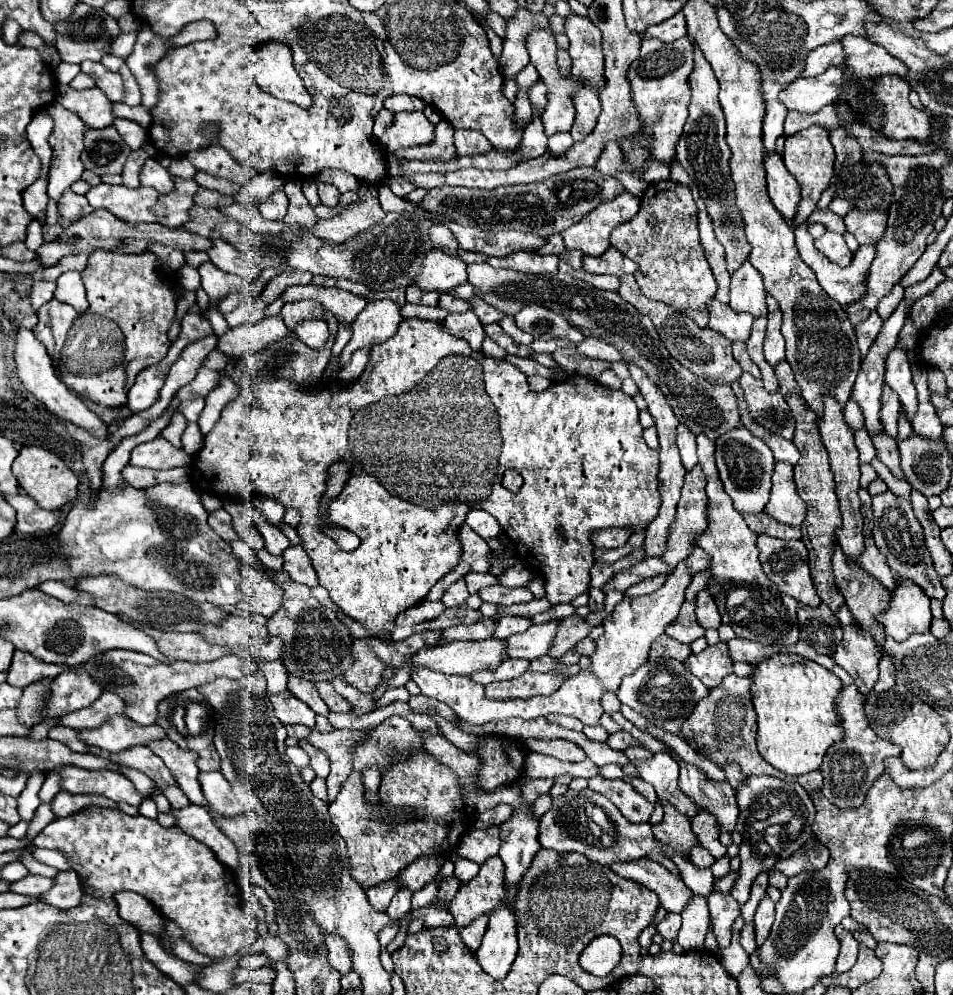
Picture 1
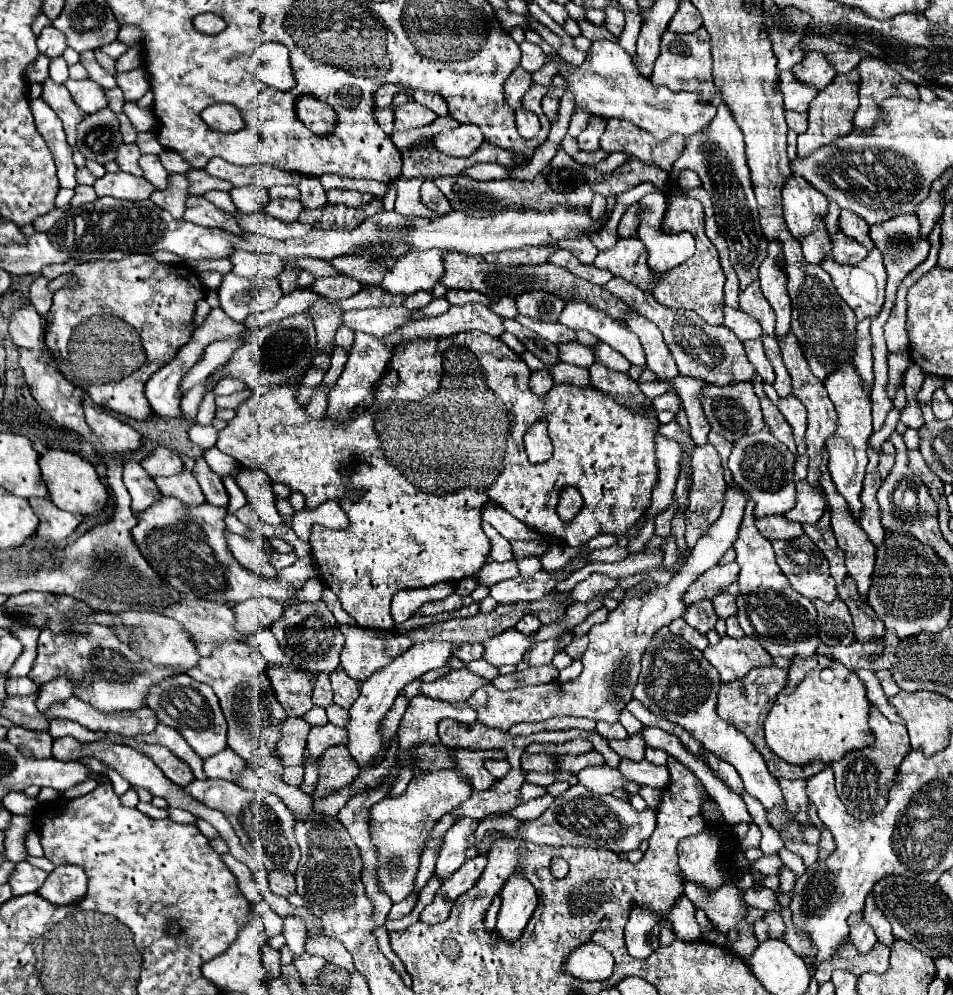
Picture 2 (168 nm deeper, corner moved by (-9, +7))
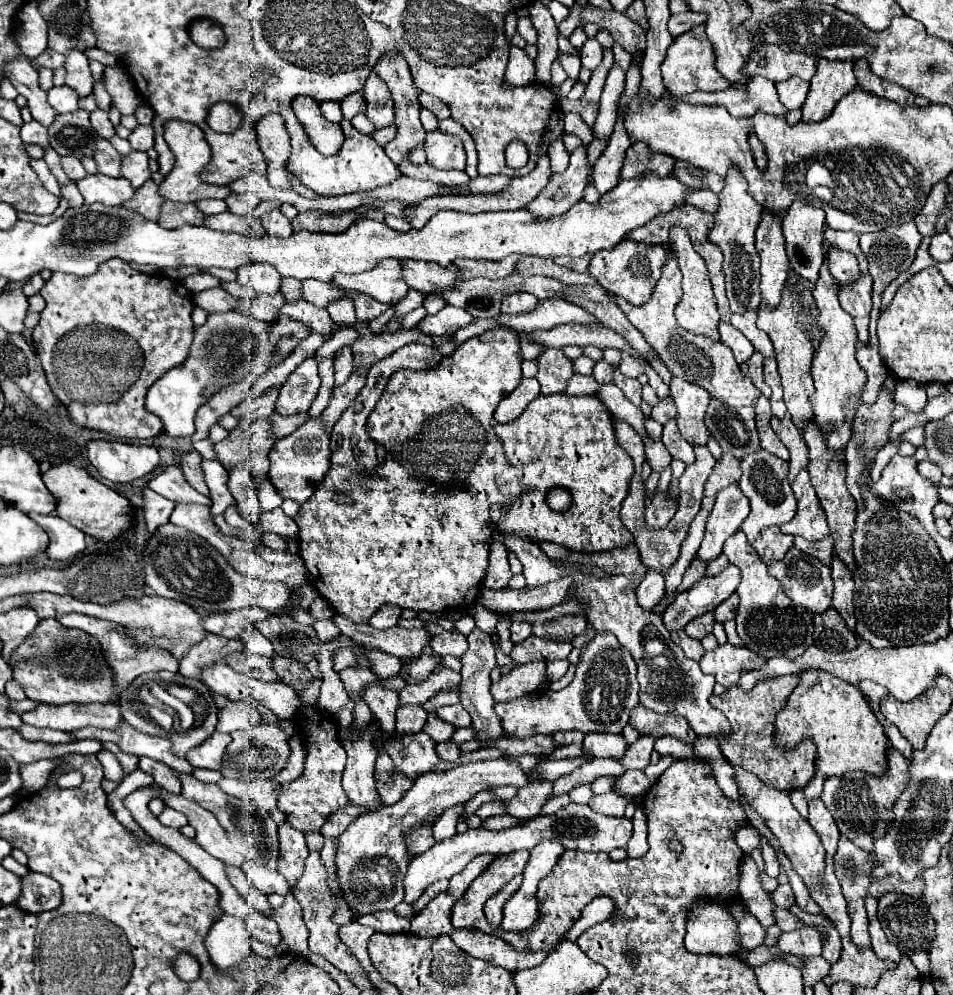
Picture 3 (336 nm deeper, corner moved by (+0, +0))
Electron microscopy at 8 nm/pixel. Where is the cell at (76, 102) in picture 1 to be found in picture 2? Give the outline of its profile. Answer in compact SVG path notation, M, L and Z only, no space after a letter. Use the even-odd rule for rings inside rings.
M67 80L65 88L71 92L73 102L85 114L93 114L93 112L107 106L105 90L99 84L95 84L93 80Z

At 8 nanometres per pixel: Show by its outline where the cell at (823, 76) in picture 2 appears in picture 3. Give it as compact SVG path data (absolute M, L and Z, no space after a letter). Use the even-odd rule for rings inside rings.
M790 77L786 81L780 81L780 83L776 83L776 87L778 87L778 97L788 111L800 109L808 97L808 91L810 91L810 83L802 81L798 77Z

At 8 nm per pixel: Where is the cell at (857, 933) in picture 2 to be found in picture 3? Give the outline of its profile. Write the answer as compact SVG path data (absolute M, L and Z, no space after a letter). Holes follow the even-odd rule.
M840 839L838 851L834 855L836 877L842 885L842 895L848 901L848 915L852 919L850 937L856 947L870 947L868 935L868 919L864 909L866 889L870 885L870 857L866 851L856 847L854 843Z

